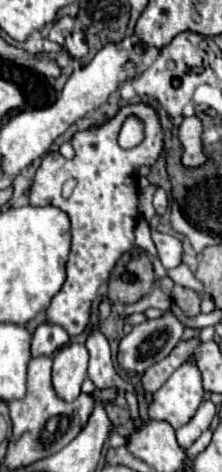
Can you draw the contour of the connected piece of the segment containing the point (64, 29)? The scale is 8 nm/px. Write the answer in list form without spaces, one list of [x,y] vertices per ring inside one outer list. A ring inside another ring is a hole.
[[[64,16],[64,18],[60,18],[60,20],[54,22],[48,38],[50,38],[52,42],[58,42],[58,44],[62,46],[62,44],[64,44],[64,38],[74,30],[74,26],[76,26],[76,22],[74,22],[70,16]]]

